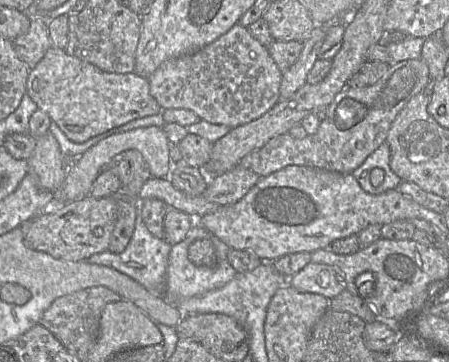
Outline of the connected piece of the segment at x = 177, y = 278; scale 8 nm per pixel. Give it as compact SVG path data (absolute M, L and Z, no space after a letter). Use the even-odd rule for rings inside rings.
M195 223L183 241L171 246L164 286L164 298L177 306L178 302L184 299L200 296L225 286L237 274L236 270L228 261L228 253L230 250L232 249L230 249L225 243L198 223ZM198 239L208 239L212 242L217 257L217 263L213 268L196 267L189 261L188 247L191 243Z

